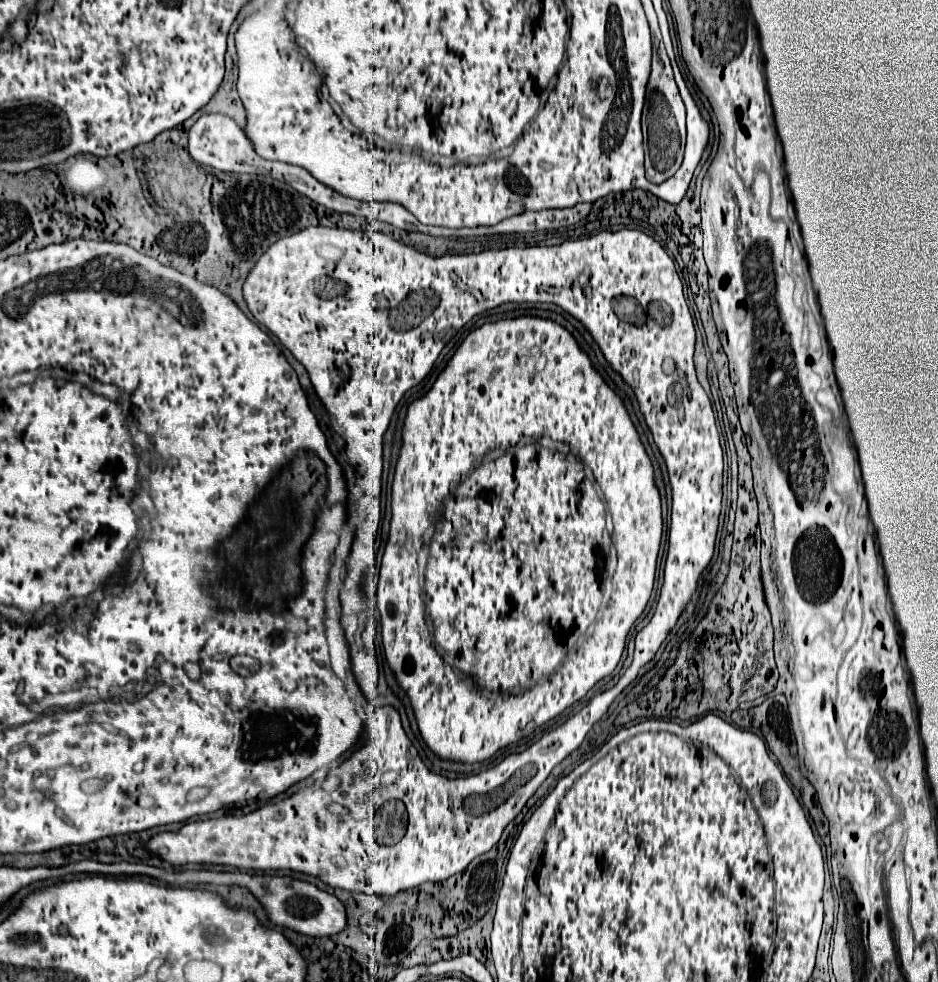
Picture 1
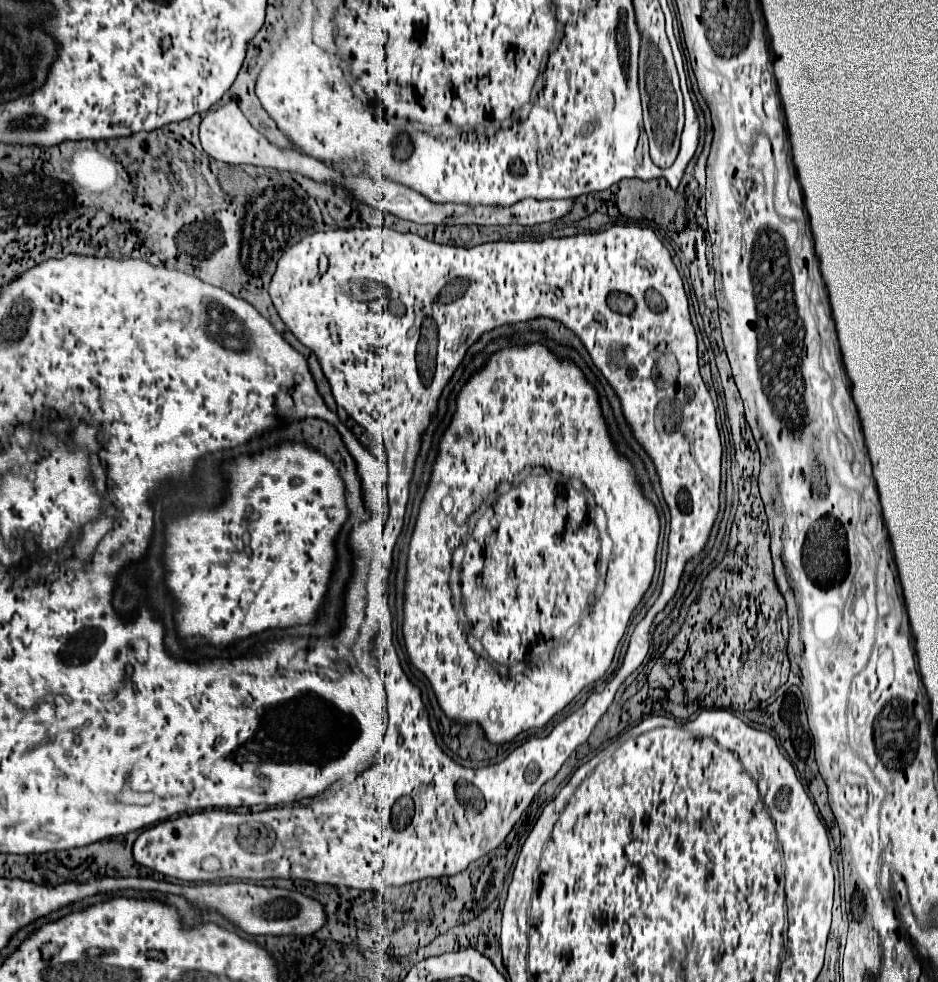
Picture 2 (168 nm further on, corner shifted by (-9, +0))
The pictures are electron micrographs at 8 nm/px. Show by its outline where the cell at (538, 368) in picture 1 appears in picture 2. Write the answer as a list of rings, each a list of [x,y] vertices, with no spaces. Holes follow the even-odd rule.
[[[533,342],[533,344],[525,344],[525,346],[513,344],[513,346],[507,346],[507,348],[503,348],[503,350],[497,350],[495,354],[489,356],[487,364],[485,364],[481,370],[477,370],[475,374],[471,374],[471,378],[465,382],[465,386],[461,388],[461,392],[457,394],[457,400],[455,400],[455,402],[457,402],[457,408],[455,408],[455,414],[453,414],[449,426],[445,428],[445,432],[443,432],[443,436],[441,436],[441,440],[439,440],[439,454],[437,454],[437,458],[435,458],[435,462],[433,462],[431,480],[429,480],[429,484],[427,484],[427,488],[425,488],[425,496],[423,496],[423,500],[421,500],[419,514],[417,514],[417,520],[415,520],[415,528],[413,528],[411,542],[409,542],[409,558],[407,558],[405,597],[403,602],[403,634],[411,664],[413,664],[419,672],[423,672],[423,676],[429,680],[429,684],[431,684],[431,688],[433,688],[433,692],[435,692],[437,704],[439,704],[439,708],[443,710],[443,714],[445,714],[451,722],[455,722],[455,724],[459,724],[459,726],[479,724],[481,730],[483,730],[483,734],[485,734],[485,738],[487,738],[487,742],[491,742],[491,744],[505,744],[505,742],[513,740],[517,734],[521,734],[521,732],[527,732],[527,730],[531,730],[531,728],[541,728],[541,726],[545,726],[545,724],[547,724],[555,714],[559,714],[585,686],[595,684],[597,680],[601,680],[601,678],[605,676],[605,672],[609,670],[609,666],[611,666],[611,662],[613,662],[613,656],[615,656],[615,652],[617,652],[617,646],[619,646],[619,642],[621,642],[621,638],[623,638],[623,634],[625,634],[625,630],[627,630],[627,624],[631,622],[631,616],[633,616],[635,608],[641,604],[645,592],[649,590],[649,586],[651,586],[651,582],[653,582],[655,556],[657,556],[657,544],[659,544],[661,522],[659,522],[659,514],[657,514],[655,504],[645,496],[645,490],[643,490],[643,486],[641,486],[641,482],[639,482],[639,476],[637,476],[637,470],[635,470],[633,462],[617,450],[617,442],[611,438],[609,426],[607,426],[607,422],[605,422],[605,416],[601,414],[599,392],[595,390],[593,384],[589,384],[589,380],[585,378],[583,370],[581,370],[573,360],[557,356],[547,344],[543,344],[543,342]],[[525,466],[545,466],[545,468],[551,468],[551,472],[549,472],[549,470],[543,470],[541,474],[527,472],[527,478],[525,478],[525,480],[513,482],[515,476],[517,476],[517,472],[521,472],[521,468],[525,468]],[[564,476],[575,476],[575,478],[578,478],[580,482],[577,481],[577,486],[582,486],[583,492],[587,492],[588,489],[591,489],[592,495],[595,495],[595,502],[605,510],[605,514],[607,514],[607,528],[609,528],[609,554],[599,554],[599,550],[601,550],[599,530],[597,530],[595,522],[591,520],[591,512],[593,512],[593,510],[587,506],[585,494],[583,494],[583,492],[577,492],[577,490],[571,486],[569,478],[564,478]],[[501,480],[509,480],[509,482],[513,482],[513,484],[511,484],[511,488],[509,488],[505,494],[497,494],[493,504],[487,504],[483,516],[477,520],[477,524],[475,524],[475,528],[473,528],[473,534],[465,540],[465,558],[463,558],[463,562],[461,562],[461,576],[459,576],[459,584],[461,584],[461,610],[463,610],[463,614],[465,614],[465,618],[467,618],[467,624],[471,626],[471,634],[481,642],[481,646],[483,646],[484,650],[482,656],[475,656],[475,654],[471,652],[469,644],[467,644],[468,636],[464,631],[465,626],[457,618],[452,603],[450,587],[451,558],[453,548],[455,548],[457,544],[461,544],[461,540],[463,540],[467,516],[483,502],[485,494],[489,494],[491,490],[497,488],[497,484],[499,484]]]

